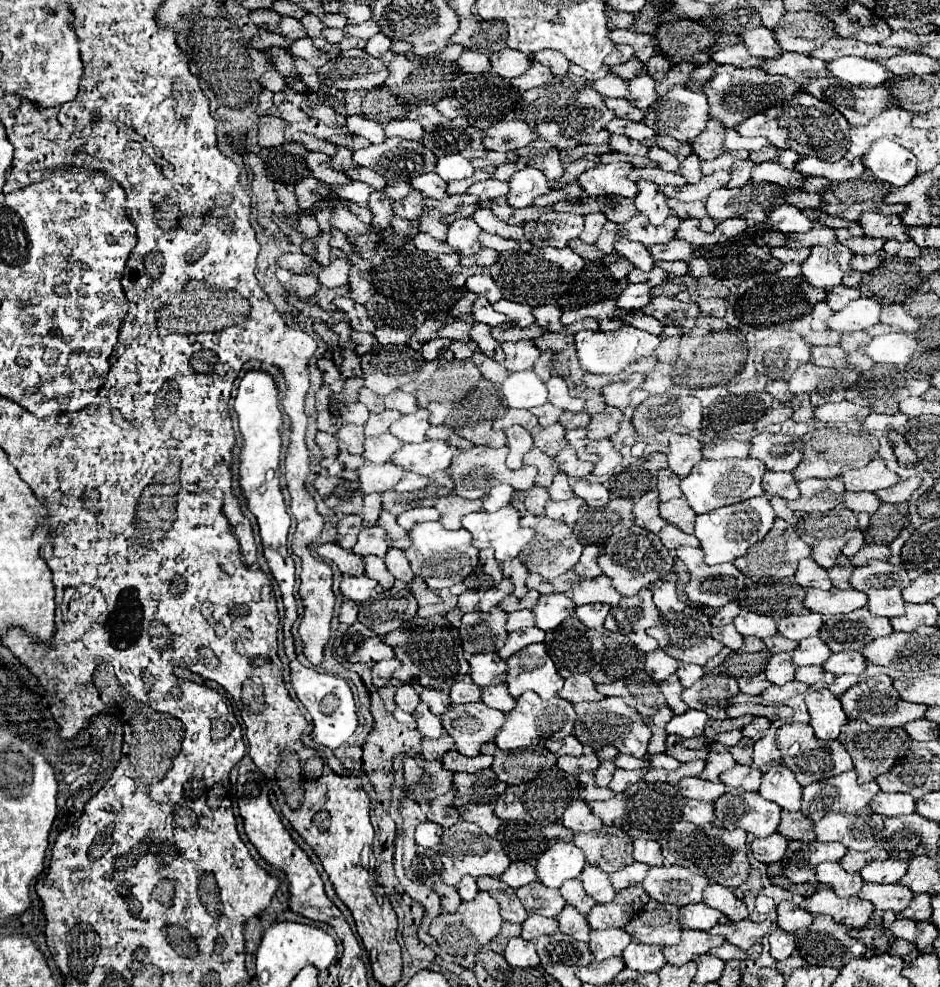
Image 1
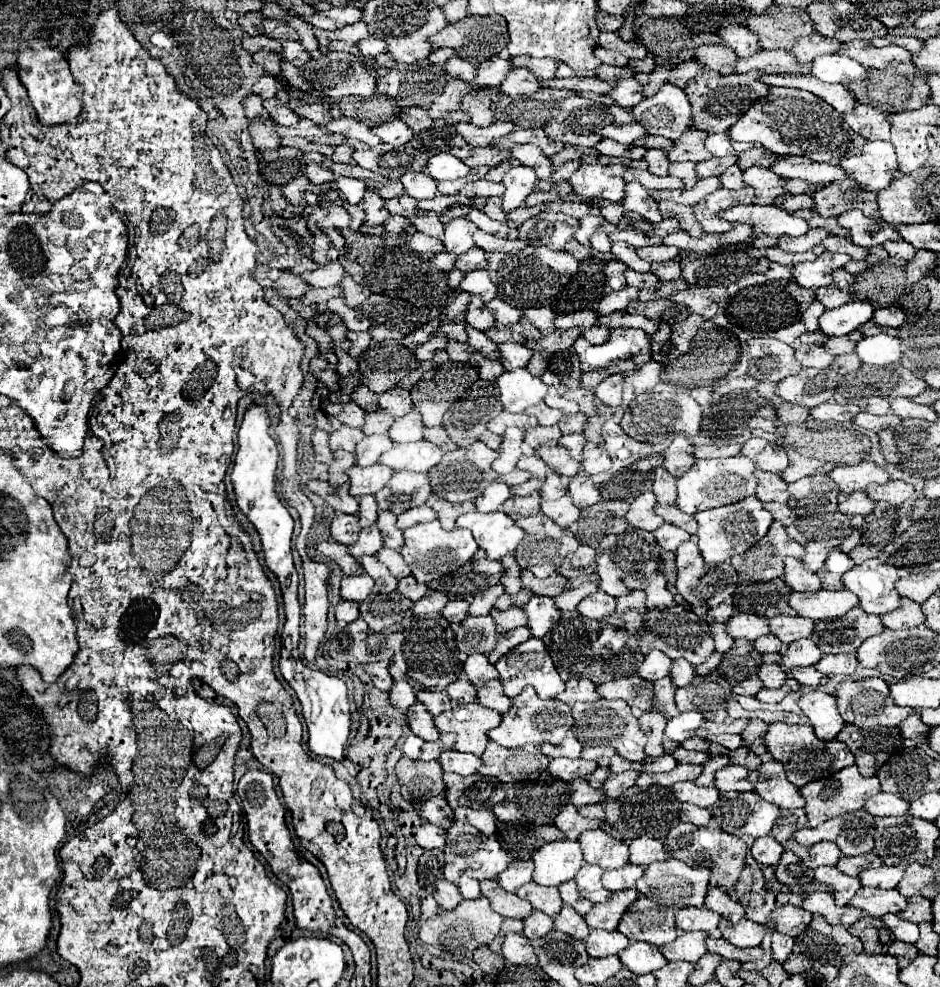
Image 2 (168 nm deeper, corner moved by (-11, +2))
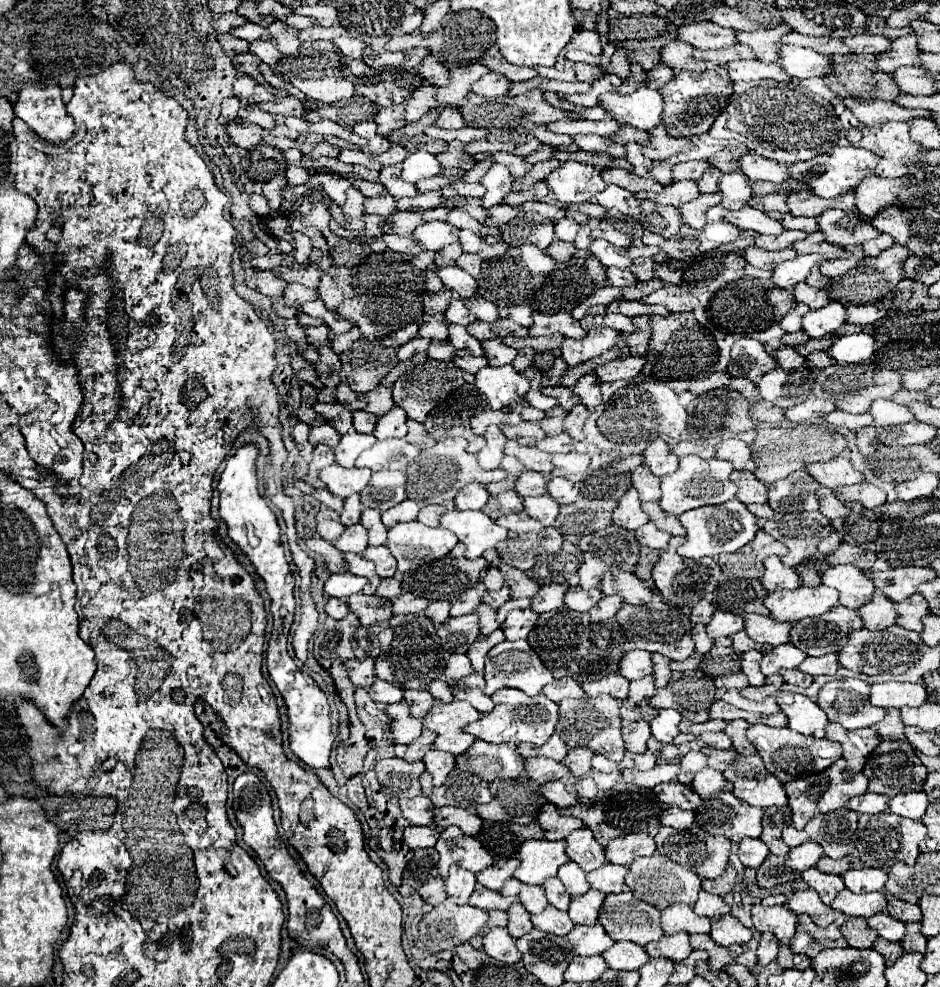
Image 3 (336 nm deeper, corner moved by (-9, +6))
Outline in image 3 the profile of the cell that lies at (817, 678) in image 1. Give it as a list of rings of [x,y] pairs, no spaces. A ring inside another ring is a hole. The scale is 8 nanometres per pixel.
[[[798,668],[796,670],[782,670],[780,676],[784,678],[786,684],[796,684],[796,686],[802,686],[802,688],[808,688],[812,684],[812,676],[806,676]]]

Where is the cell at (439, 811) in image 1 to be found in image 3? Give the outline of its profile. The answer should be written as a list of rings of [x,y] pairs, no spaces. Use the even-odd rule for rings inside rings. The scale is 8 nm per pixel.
[[[418,796],[418,798],[410,798],[410,800],[400,800],[398,806],[402,810],[402,816],[410,824],[418,824],[418,826],[428,824],[430,826],[434,806],[430,806],[430,800],[426,800],[426,796]]]

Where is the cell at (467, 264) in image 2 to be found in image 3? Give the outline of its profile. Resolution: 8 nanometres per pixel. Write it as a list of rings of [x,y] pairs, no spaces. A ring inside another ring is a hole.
[[[456,242],[450,244],[450,246],[440,248],[440,252],[436,256],[436,266],[452,266],[460,254],[462,254],[462,248]]]

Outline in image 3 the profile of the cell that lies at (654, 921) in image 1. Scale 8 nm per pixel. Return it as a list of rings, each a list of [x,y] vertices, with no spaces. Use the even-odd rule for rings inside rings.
[[[630,890],[608,894],[598,916],[598,922],[614,942],[630,940],[638,946],[664,936],[658,920],[660,912],[654,906],[636,900]]]

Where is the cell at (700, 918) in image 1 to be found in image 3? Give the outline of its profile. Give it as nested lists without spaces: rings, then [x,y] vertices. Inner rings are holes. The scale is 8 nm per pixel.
[[[670,904],[660,914],[660,926],[662,926],[664,934],[676,934],[676,932],[708,934],[710,932],[710,918],[696,916],[692,906]]]

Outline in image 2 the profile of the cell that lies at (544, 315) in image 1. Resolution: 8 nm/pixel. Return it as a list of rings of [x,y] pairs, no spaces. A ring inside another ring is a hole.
[[[548,306],[528,308],[528,310],[524,312],[524,316],[526,316],[526,320],[528,320],[532,326],[540,328],[542,332],[554,332],[554,330],[556,330],[556,326],[554,326],[556,312],[554,312],[552,308],[548,308]]]

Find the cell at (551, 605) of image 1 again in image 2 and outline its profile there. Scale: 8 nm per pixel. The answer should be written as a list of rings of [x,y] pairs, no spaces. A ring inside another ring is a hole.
[[[534,596],[524,606],[524,610],[528,614],[528,626],[536,638],[542,638],[550,630],[550,626],[560,620],[560,610],[550,596]]]

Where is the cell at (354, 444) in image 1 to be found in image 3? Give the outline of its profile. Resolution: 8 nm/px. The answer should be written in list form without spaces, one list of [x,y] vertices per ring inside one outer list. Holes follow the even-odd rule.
[[[322,424],[322,426],[316,426],[316,428],[310,428],[310,436],[308,436],[308,442],[312,446],[316,444],[326,444],[330,448],[336,448],[340,440],[340,434],[330,426],[330,424]]]

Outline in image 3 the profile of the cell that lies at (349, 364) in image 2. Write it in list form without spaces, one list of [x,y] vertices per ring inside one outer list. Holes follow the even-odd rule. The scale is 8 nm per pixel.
[[[330,346],[318,348],[318,354],[320,354],[320,360],[314,364],[314,368],[316,368],[318,372],[338,372],[338,370],[340,370],[340,360],[338,360],[338,356],[330,350]]]

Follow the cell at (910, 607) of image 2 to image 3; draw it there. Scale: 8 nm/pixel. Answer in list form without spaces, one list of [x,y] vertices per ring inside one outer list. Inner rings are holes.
[[[874,592],[870,600],[858,610],[858,616],[868,630],[884,630],[894,624],[894,608],[892,602],[882,596],[882,592]]]

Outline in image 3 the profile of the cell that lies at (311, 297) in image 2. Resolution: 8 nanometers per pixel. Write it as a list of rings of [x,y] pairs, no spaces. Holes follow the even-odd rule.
[[[286,284],[284,292],[282,292],[282,298],[288,306],[294,306],[298,308],[300,304],[308,302],[308,300],[316,300],[318,298],[318,292],[316,290],[310,290],[310,288],[302,288],[300,284]]]

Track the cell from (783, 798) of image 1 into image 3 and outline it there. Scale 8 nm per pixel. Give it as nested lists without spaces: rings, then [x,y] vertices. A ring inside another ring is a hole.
[[[758,754],[738,756],[732,764],[726,766],[722,774],[728,782],[732,782],[732,794],[740,802],[758,808],[788,804],[782,782],[778,782],[776,776],[766,772]]]

